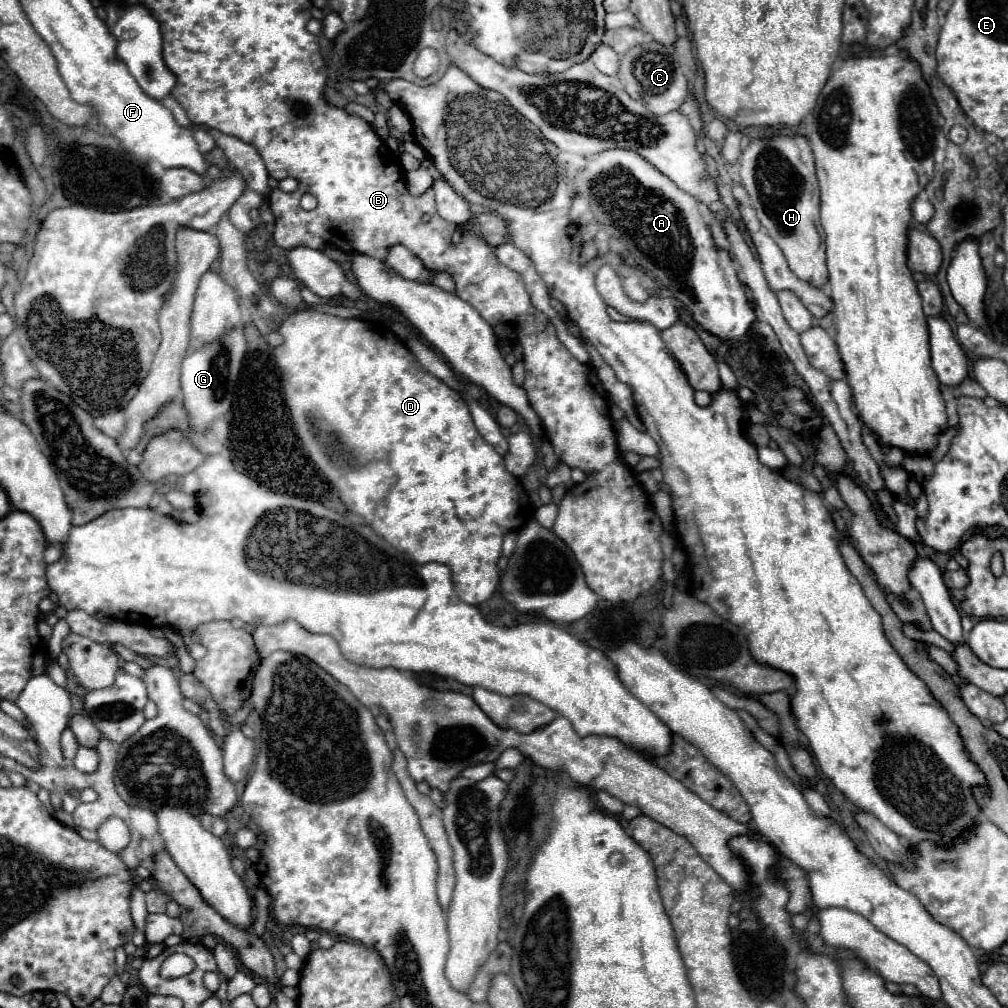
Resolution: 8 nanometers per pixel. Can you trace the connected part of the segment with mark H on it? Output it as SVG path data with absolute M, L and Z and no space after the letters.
M778 135L752 141L742 153L740 177L762 227L782 249L792 273L812 287L824 287L828 281L826 245L820 227L818 179L808 141L800 135Z

